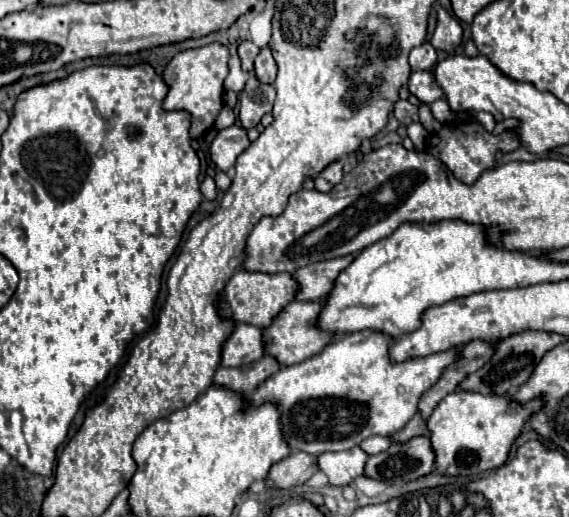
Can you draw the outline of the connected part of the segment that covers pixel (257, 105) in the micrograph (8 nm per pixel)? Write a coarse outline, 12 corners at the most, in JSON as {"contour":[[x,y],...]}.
{"contour":[[250,74],[238,94],[246,130],[272,110],[274,86]]}

